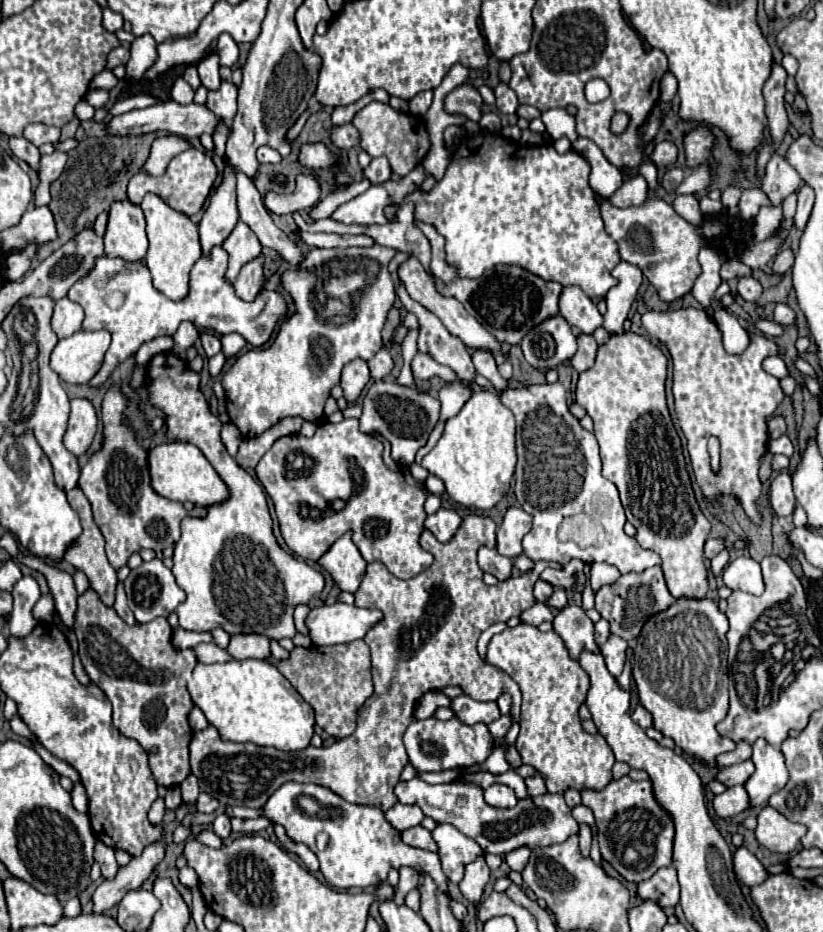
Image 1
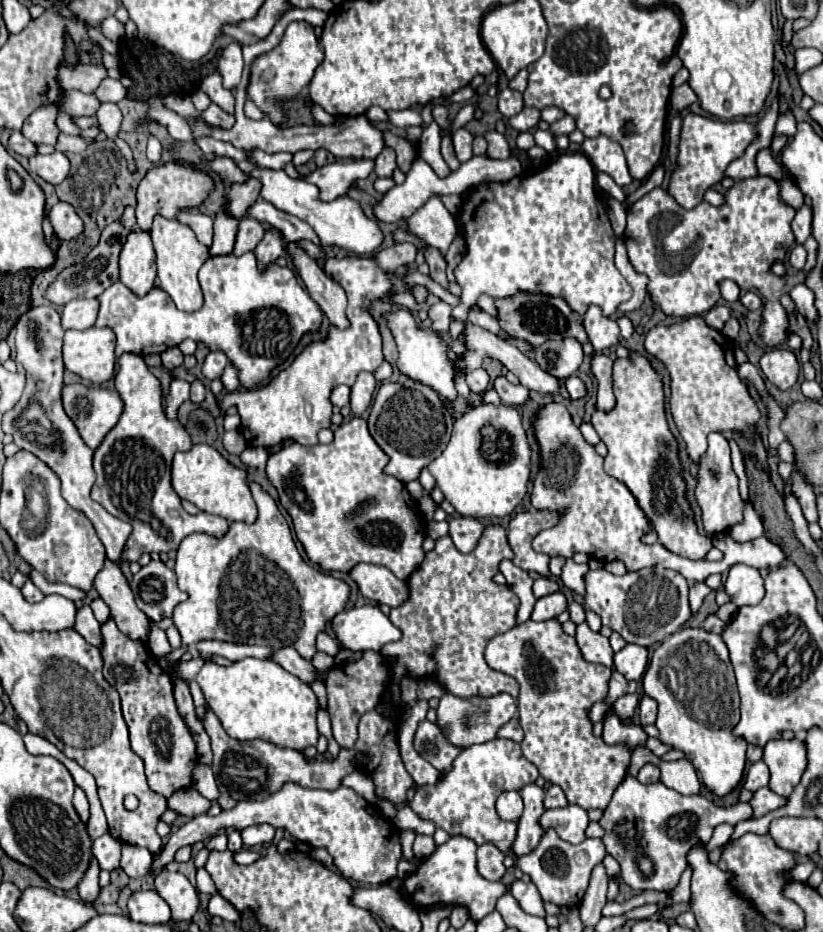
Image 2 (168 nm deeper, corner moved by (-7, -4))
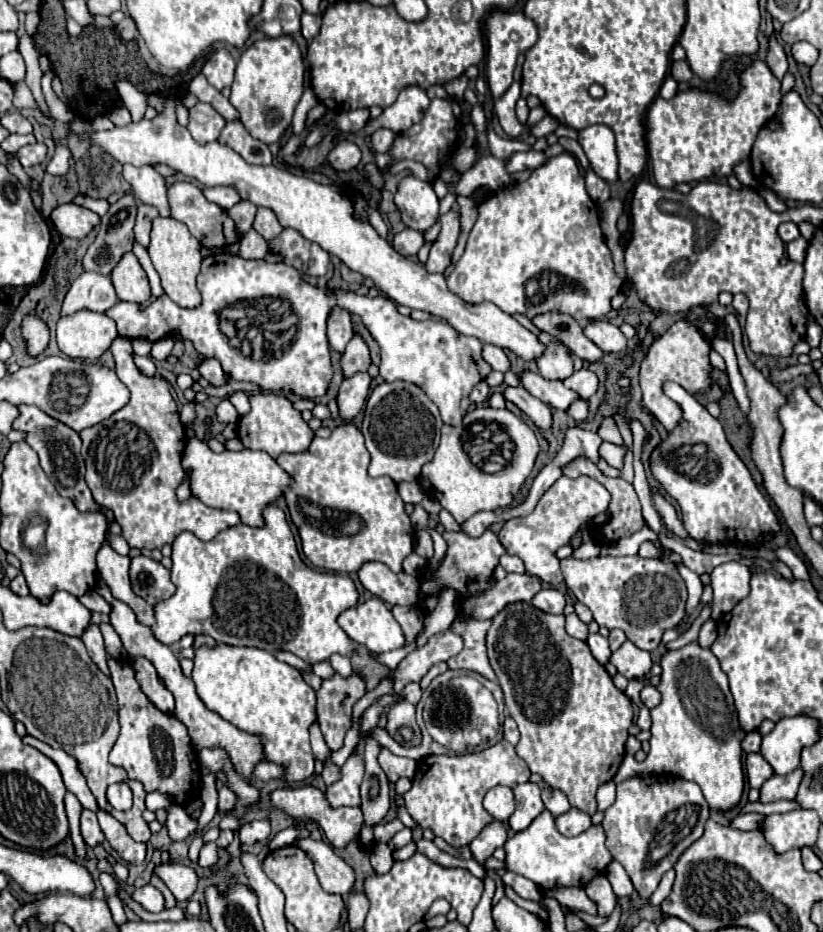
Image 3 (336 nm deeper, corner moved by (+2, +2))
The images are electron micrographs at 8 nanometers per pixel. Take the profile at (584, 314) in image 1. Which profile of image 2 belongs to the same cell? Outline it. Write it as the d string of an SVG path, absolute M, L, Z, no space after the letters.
M594 305L584 315L584 327L588 331L588 337L590 337L594 351L604 351L604 349L616 347L622 339L618 323L610 317L604 317L602 311Z

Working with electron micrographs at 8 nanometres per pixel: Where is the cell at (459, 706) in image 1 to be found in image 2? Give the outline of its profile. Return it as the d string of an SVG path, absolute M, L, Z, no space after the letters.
M444 689L444 695L440 697L440 705L436 713L436 724L445 733L448 741L454 743L456 747L466 749L474 743L486 743L486 741L496 739L498 729L516 715L516 699L508 693L498 693L496 697L462 699L462 697L450 695L450 691Z

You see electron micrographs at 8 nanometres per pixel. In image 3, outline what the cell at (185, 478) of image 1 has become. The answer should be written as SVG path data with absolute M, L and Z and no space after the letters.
M191 437L187 441L181 467L187 473L185 481L189 483L193 497L197 497L207 507L239 513L241 521L251 527L261 525L261 509L273 503L291 483L291 477L265 451L243 449L215 453L203 439L197 437Z

